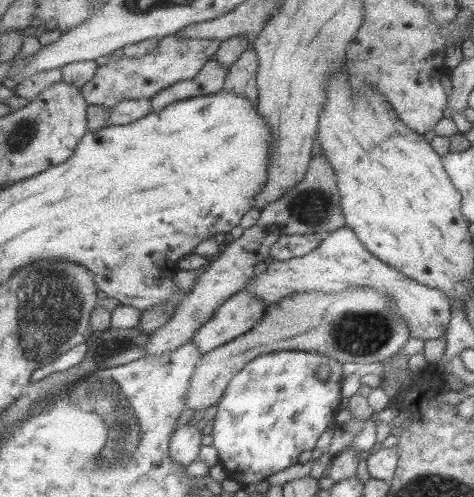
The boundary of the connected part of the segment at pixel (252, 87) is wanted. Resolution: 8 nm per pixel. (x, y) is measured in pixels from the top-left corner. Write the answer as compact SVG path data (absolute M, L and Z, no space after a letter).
M246 50L238 61L227 68L224 91L234 92L246 96L254 106L258 104L259 90L257 73L259 61L255 51Z

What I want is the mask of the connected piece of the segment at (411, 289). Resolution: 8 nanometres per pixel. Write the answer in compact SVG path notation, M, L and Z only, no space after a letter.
M346 226L325 235L322 242L308 254L285 261L267 264L266 271L254 275L244 290L250 296L258 296L268 305L280 302L282 298L296 293L336 293L336 291L358 287L372 287L386 291L392 309L408 323L410 336L422 340L432 340L446 336L451 320L450 299L444 291L430 287L406 277L400 271L372 255L360 242L356 233Z

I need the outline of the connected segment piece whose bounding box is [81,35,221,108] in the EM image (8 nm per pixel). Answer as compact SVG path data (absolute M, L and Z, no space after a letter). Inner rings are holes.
M168 35L159 39L151 54L142 58L121 58L99 66L94 77L81 88L87 104L114 107L122 101L152 98L161 90L183 80L190 80L216 55L221 41L216 39L188 39Z

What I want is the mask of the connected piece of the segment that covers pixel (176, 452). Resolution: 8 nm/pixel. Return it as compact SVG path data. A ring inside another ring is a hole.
M190 424L177 426L171 435L169 452L170 459L182 467L188 467L199 458L200 447L203 445L203 434Z

